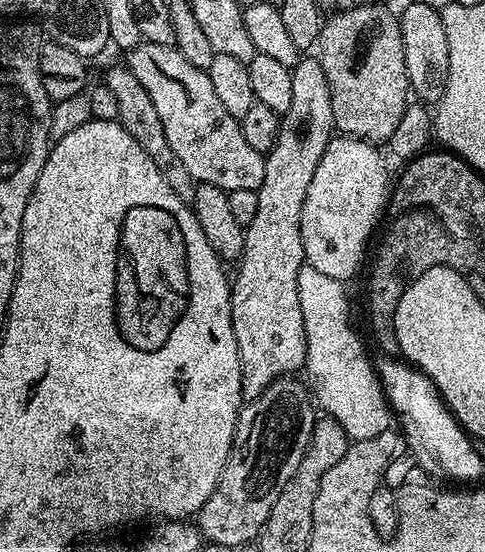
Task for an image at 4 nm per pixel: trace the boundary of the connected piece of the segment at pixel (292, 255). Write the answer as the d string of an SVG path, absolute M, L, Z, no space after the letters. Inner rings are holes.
M303 57L292 67L292 108L281 115L282 123L276 144L265 155L264 184L260 184L258 207L252 224L245 227L246 239L242 256L237 263L238 275L233 275L230 288L232 308L232 332L236 332L236 348L240 352L240 376L243 399L259 398L264 388L271 386L277 378L293 375L306 365L306 337L304 318L300 316L300 292L298 273L306 261L304 240L300 236L300 212L306 199L308 184L318 167L324 148L335 133L332 116L332 96L328 92L328 80L317 57Z

